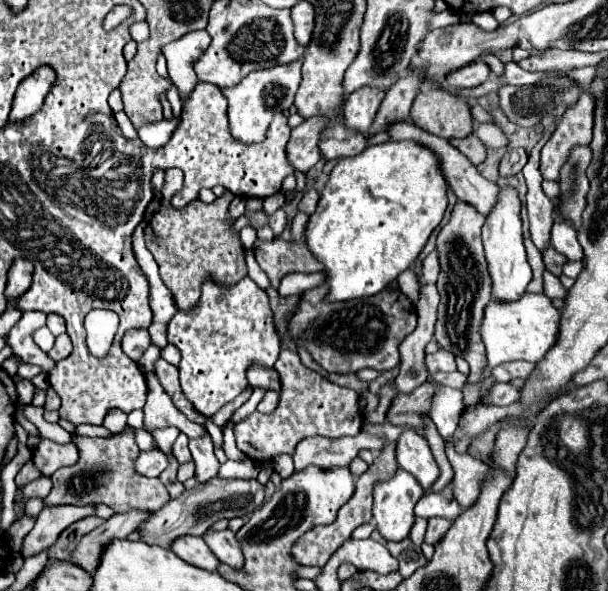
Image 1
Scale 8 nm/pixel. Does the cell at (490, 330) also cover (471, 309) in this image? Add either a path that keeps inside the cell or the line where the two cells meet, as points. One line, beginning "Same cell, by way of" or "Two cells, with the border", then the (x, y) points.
Two cells, with the border (492, 300), (486, 306), (480, 328), (481, 337), (486, 348), (486, 360), (488, 360), (488, 366), (486, 366), (484, 375), (492, 374)

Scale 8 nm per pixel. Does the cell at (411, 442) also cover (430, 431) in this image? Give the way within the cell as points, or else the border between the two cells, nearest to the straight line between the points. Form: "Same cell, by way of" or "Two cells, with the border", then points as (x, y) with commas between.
Two cells, with the border (426, 438), (440, 469), (439, 478), (432, 486), (430, 492)

